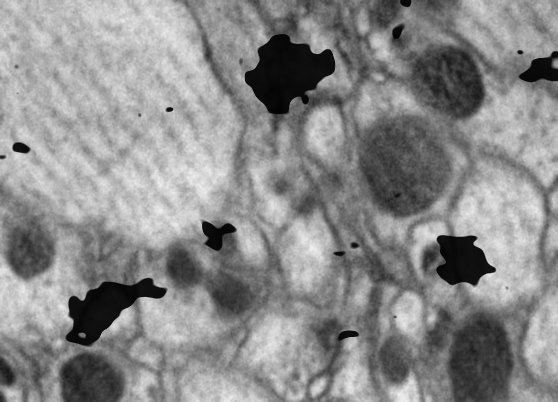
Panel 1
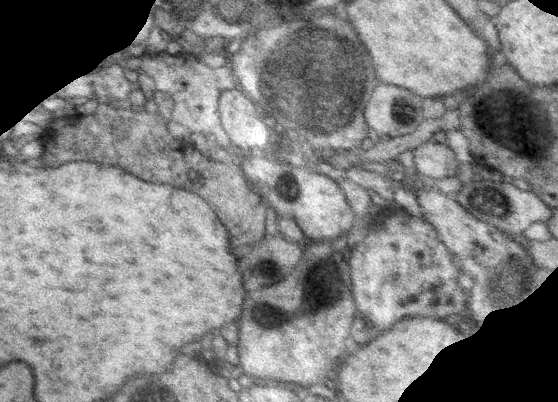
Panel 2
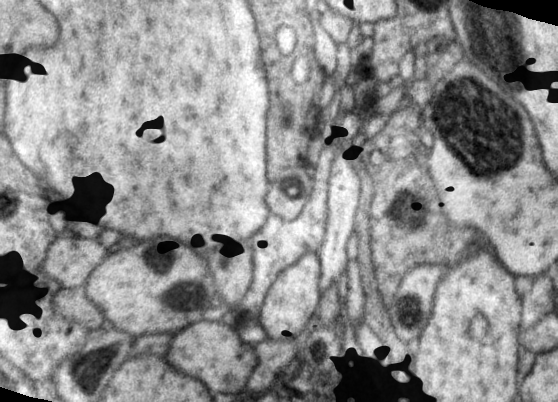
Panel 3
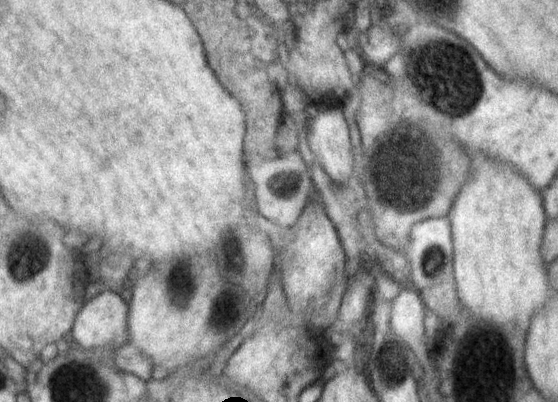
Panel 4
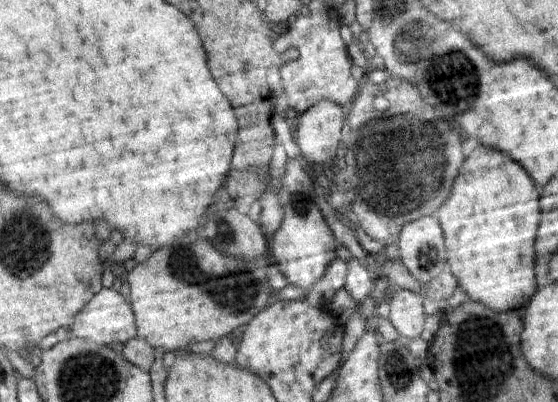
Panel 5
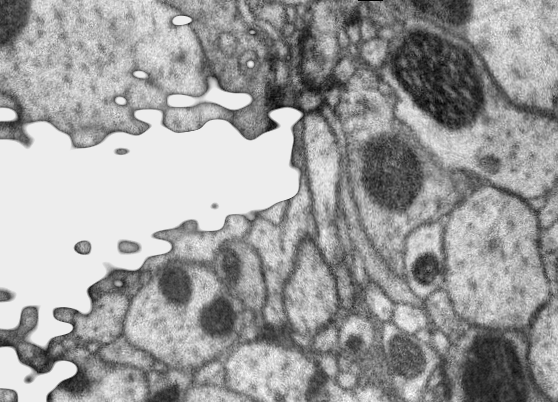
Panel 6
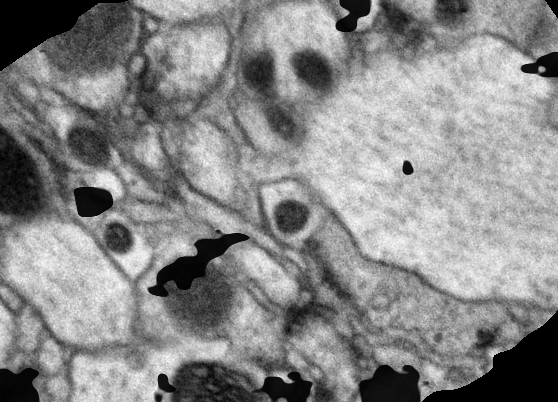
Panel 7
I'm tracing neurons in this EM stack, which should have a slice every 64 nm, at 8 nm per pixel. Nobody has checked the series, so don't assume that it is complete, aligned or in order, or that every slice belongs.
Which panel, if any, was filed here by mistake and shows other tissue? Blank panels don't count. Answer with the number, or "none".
none

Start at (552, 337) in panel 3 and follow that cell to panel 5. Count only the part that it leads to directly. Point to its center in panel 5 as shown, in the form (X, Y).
(552, 229)

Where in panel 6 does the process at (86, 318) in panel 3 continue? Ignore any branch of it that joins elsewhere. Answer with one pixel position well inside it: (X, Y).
(119, 352)

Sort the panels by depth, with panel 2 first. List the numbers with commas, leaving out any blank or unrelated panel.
2, 5, 1, 4, 7, 6, 3

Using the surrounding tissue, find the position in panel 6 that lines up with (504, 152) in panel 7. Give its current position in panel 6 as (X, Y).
(68, 108)

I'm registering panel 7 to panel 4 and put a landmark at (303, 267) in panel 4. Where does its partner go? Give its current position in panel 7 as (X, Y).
(222, 158)

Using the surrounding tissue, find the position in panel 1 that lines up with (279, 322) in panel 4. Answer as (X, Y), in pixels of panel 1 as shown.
(283, 318)

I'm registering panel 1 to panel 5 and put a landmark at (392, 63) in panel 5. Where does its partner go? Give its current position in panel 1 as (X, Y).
(390, 66)

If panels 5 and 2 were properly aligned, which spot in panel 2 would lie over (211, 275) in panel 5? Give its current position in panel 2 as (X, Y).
(298, 305)

